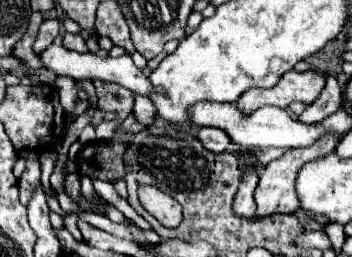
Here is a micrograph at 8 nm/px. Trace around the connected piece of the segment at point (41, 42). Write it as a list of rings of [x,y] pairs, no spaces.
[[[57,19],[43,21],[43,25],[41,25],[39,33],[37,33],[37,39],[33,43],[33,53],[39,55],[39,51],[45,51],[53,43],[53,39],[57,37],[57,33],[59,33],[59,21]]]

